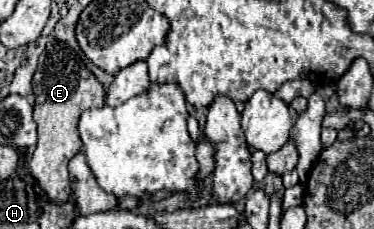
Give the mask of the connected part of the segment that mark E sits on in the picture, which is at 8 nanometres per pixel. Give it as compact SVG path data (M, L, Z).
M50 43L40 55L32 89L36 95L34 121L38 125L38 145L28 163L28 169L52 201L64 203L70 197L68 161L82 149L82 141L76 129L78 117L90 107L104 105L104 85L94 77L94 73L84 65L70 45Z

